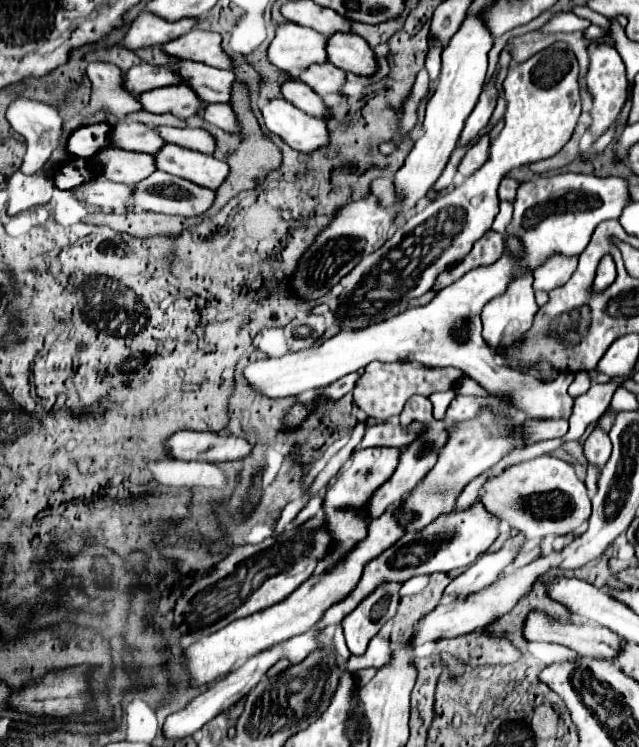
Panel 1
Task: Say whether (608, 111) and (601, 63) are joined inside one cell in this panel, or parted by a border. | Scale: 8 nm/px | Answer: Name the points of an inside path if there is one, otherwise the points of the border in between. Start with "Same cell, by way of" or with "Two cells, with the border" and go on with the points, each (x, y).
Same cell, by way of (597, 86)

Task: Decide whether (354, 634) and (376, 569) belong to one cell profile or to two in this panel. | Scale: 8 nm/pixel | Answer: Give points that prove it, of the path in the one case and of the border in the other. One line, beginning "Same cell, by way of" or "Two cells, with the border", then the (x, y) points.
Two cells, with the border (341, 623), (343, 618), (346, 618), (355, 610), (359, 602), (363, 601), (363, 598), (366, 598), (370, 593), (374, 593), (380, 585), (393, 582)

